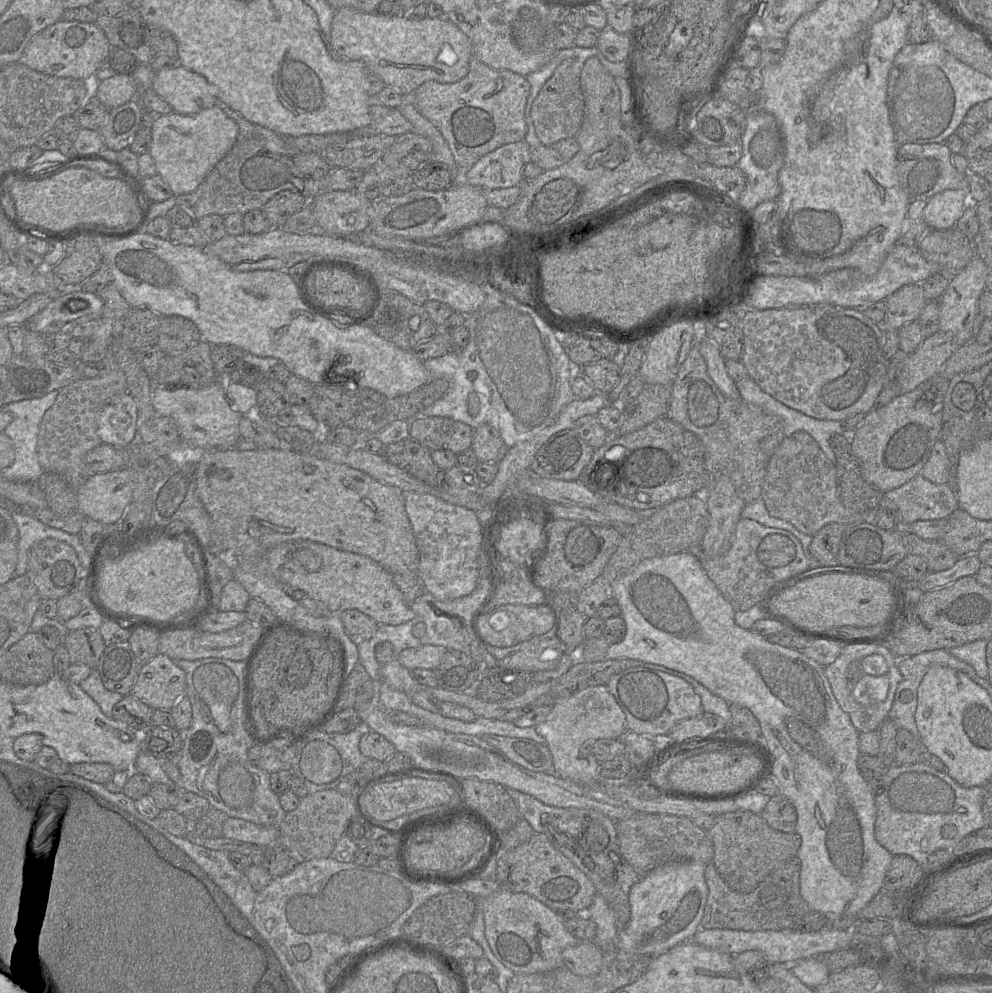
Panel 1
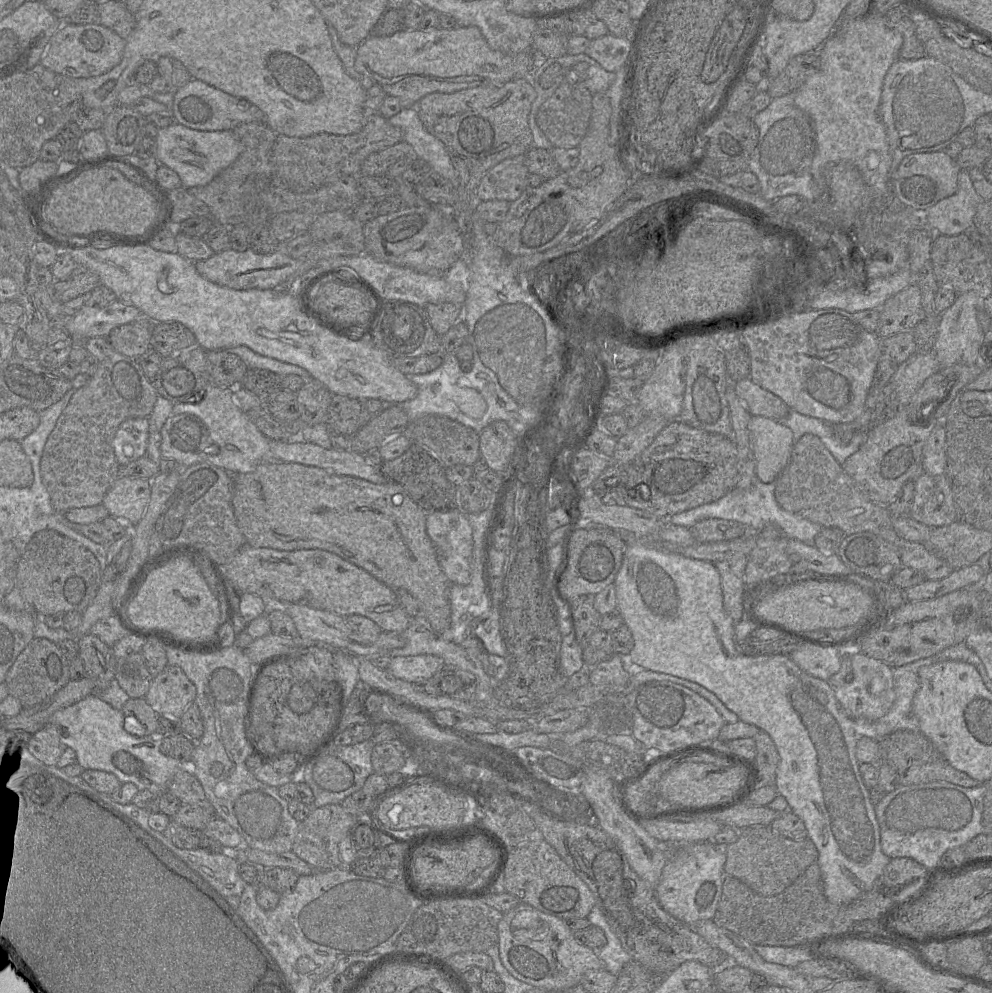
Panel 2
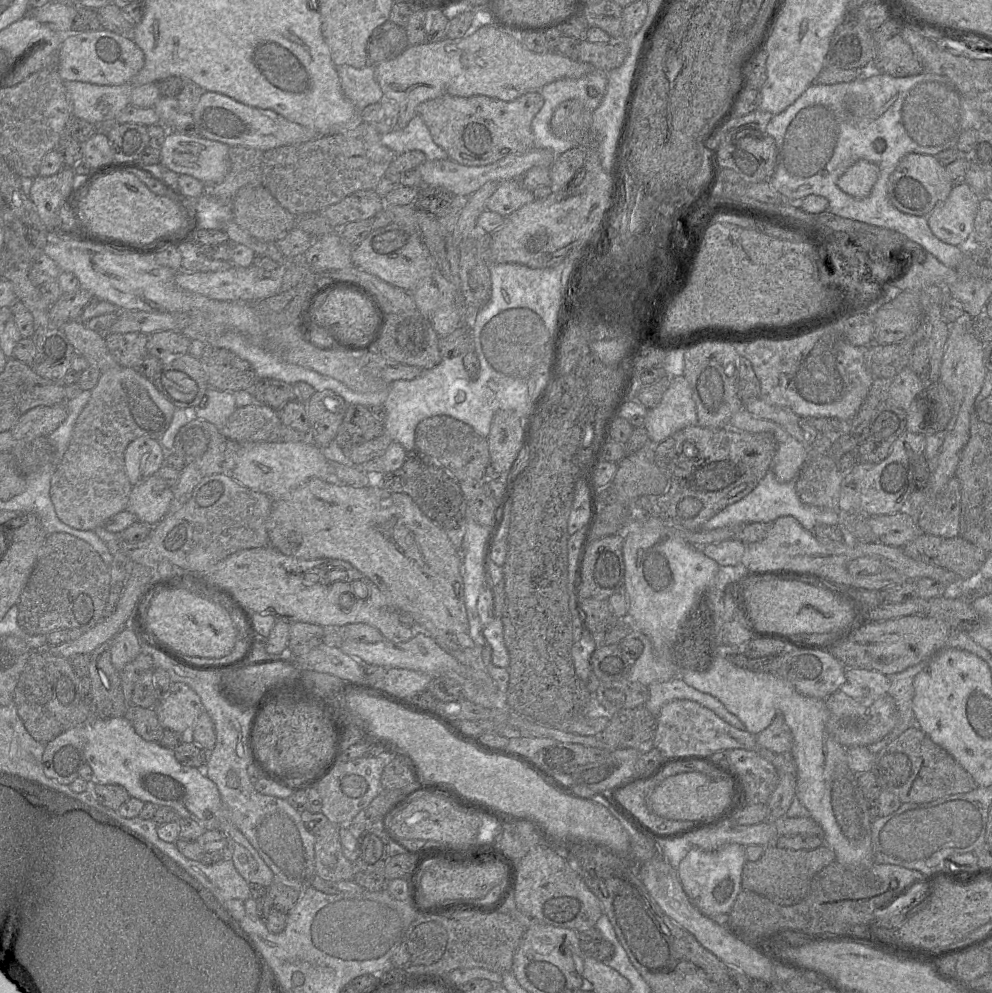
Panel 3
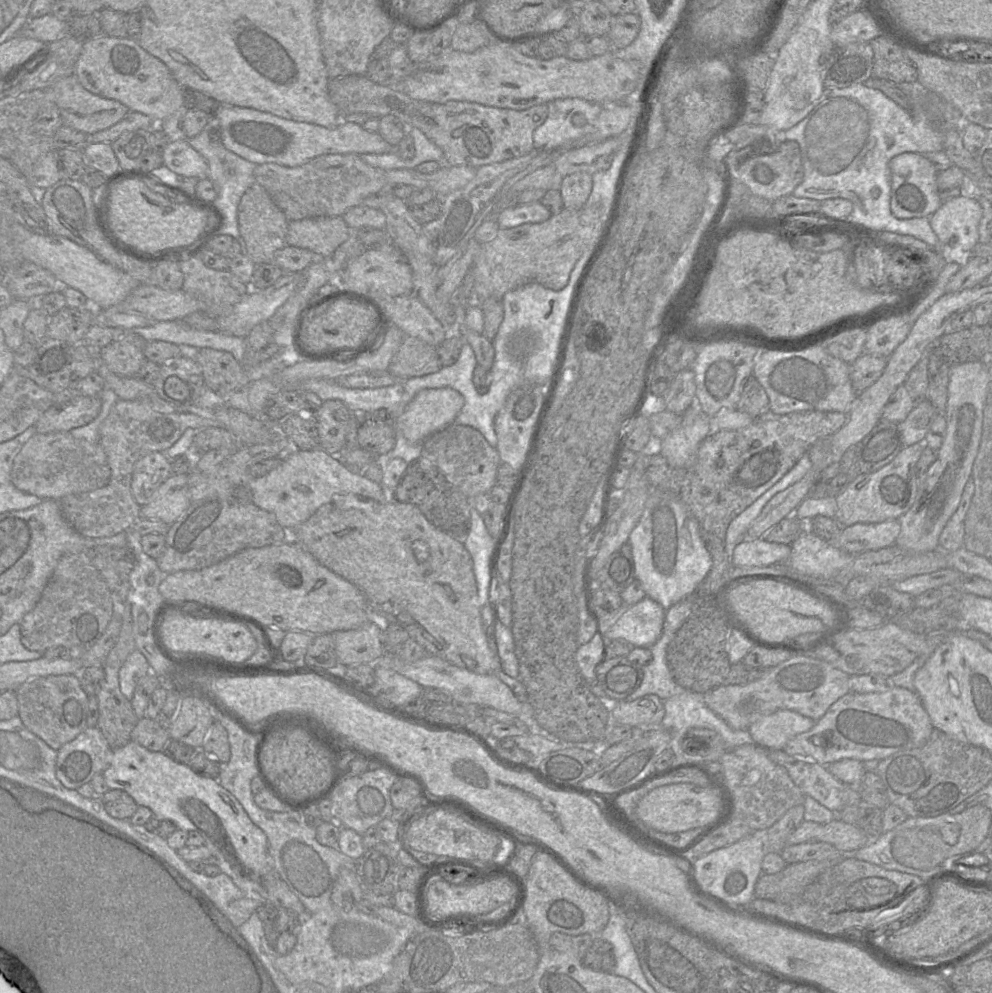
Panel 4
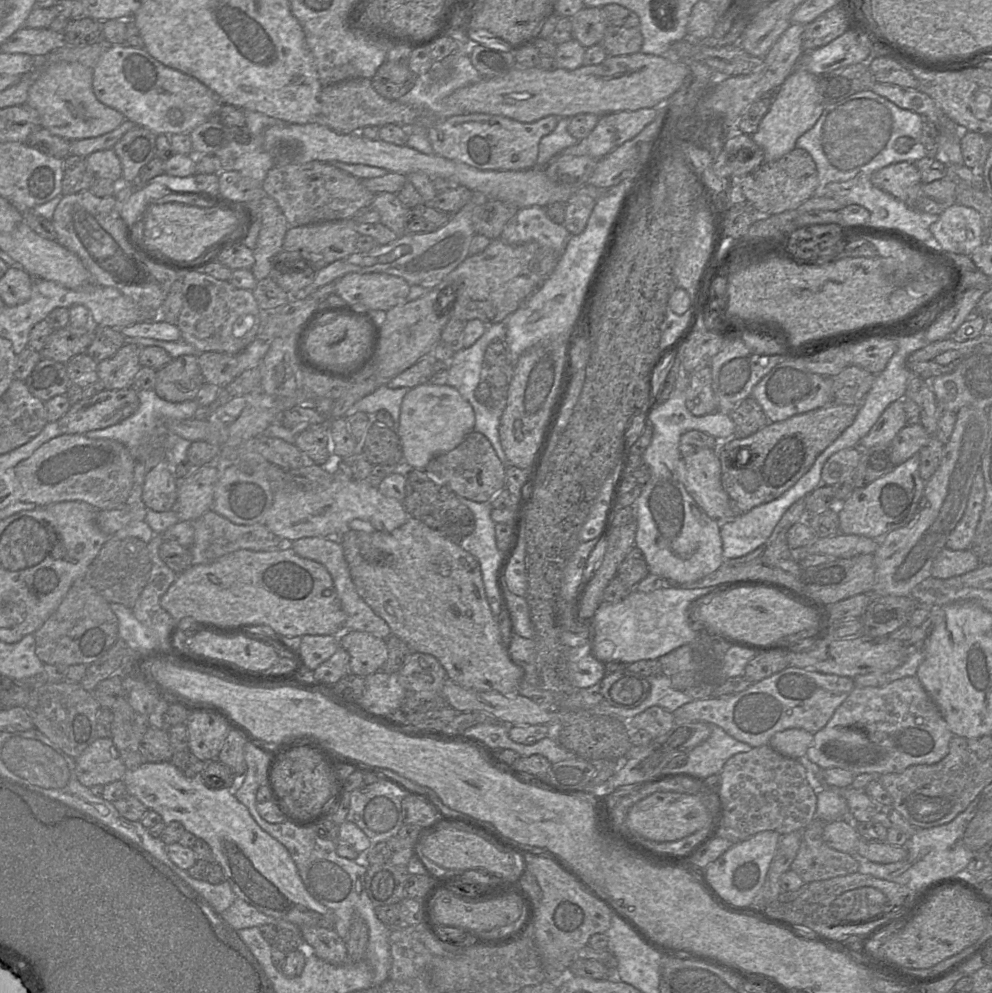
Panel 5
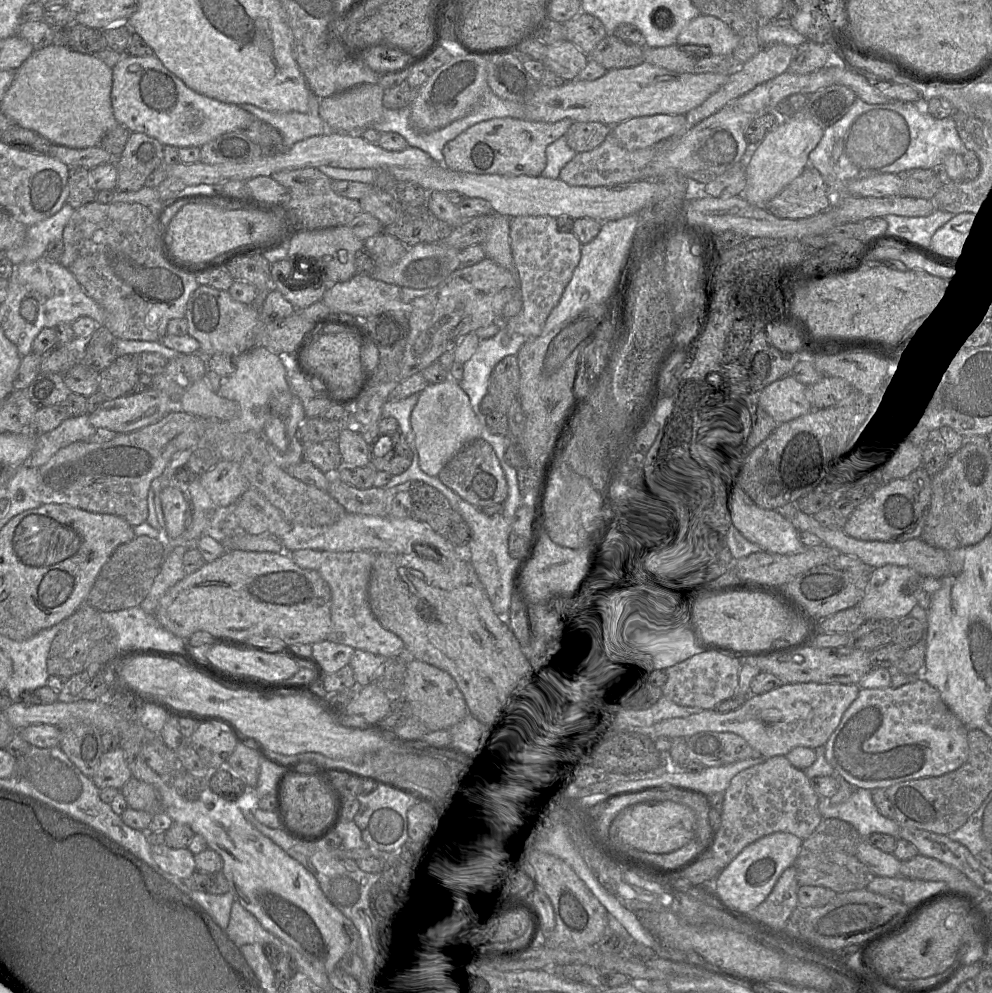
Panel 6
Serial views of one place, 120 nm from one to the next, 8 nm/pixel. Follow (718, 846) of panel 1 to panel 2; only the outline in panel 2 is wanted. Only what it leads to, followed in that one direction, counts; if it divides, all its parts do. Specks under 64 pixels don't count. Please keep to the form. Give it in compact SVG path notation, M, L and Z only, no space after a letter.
M768 826L737 829L737 838L725 846L725 873L756 893L773 896L789 887L810 865L817 863L818 850L809 838L792 840L777 834Z

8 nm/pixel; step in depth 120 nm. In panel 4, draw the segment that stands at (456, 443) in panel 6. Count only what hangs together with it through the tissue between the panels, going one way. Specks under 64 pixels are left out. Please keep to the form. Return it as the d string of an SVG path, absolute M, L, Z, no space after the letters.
M452 388L423 389L398 418L398 429L409 443L421 444L430 435L452 424L463 405L463 396Z

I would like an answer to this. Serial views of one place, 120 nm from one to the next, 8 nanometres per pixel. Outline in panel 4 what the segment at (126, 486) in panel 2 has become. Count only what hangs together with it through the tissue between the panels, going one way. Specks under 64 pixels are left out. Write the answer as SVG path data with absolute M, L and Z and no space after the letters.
M188 474L172 475L153 493L150 500L140 508L140 517L151 520L161 520L169 525L174 523L189 507Z

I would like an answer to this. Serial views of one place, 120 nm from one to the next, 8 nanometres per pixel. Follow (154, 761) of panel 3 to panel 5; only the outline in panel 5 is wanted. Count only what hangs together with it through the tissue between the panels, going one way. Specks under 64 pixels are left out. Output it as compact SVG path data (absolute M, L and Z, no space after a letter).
M170 761L143 762L136 769L127 769L122 781L126 787L126 795L136 797L147 809L157 812L162 817L162 822L166 824L173 821L180 822L187 832L204 840L210 846L213 861L222 868L224 878L237 898L265 915L291 923L298 928L333 929L335 914L308 893L288 850L257 824L232 790L210 788L200 776L187 777Z

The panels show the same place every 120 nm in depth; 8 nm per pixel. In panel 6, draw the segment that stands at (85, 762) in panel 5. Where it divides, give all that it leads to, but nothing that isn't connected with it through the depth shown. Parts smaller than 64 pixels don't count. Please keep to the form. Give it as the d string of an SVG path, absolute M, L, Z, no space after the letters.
M118 747L113 751L103 753L91 779L99 790L105 788L121 790L131 777L132 773L128 767L124 751Z

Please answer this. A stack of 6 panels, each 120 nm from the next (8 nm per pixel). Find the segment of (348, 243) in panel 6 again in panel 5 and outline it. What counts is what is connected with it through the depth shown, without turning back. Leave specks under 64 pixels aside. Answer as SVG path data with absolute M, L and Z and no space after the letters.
M353 219L312 223L303 226L289 227L283 242L283 250L297 252L304 259L314 262L314 271L318 271L333 262L346 259L356 251L360 234L355 229Z

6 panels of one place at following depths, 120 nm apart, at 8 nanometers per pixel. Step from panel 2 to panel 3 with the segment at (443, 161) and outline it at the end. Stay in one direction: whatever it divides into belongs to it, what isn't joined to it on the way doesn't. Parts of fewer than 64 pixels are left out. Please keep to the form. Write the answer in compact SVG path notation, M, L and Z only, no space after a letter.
M415 115L405 128L381 135L381 142L395 154L417 150L423 152L428 161L449 159L447 153L433 141L419 115Z

